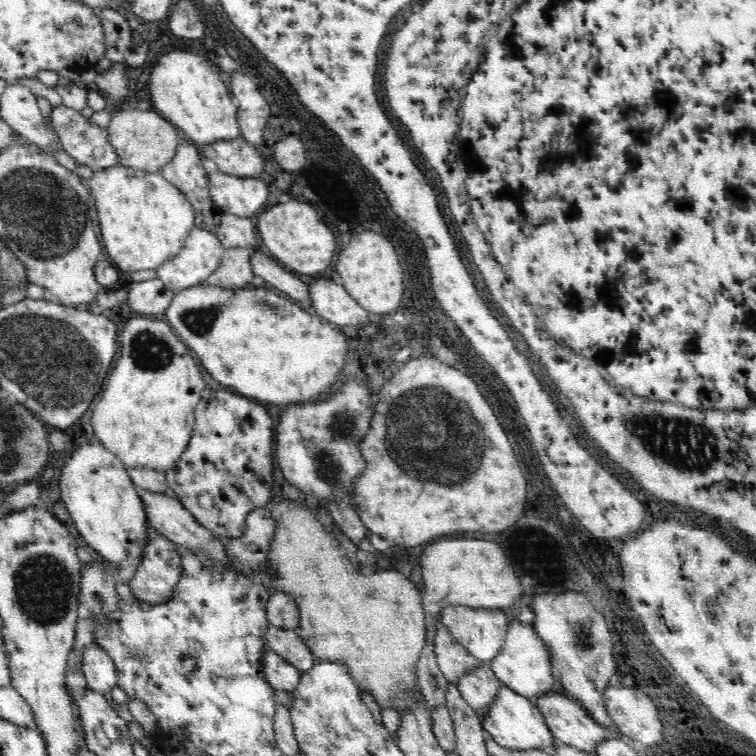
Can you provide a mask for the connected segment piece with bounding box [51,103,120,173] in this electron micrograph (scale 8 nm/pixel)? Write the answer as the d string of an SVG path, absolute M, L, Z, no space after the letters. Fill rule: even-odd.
M63 103L56 104L52 107L51 120L53 129L55 130L59 140L62 143L66 154L72 158L72 162L77 166L88 166L93 172L116 166L120 162L118 149L114 147L114 143L110 140L108 129L102 128L100 124L88 121L88 116L84 116L82 111L75 108L68 108Z

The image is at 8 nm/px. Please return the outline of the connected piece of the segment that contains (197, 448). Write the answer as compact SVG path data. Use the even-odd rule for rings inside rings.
M209 390L194 407L193 430L188 446L172 468L165 471L166 486L178 495L178 500L188 509L200 524L223 537L240 538L246 530L246 518L251 510L269 506L272 501L271 471L272 464L272 428L266 408L252 402L246 396ZM210 494L215 500L212 510L200 508L200 495Z

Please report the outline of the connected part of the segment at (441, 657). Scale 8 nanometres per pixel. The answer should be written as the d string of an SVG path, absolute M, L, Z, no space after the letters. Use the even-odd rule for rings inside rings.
M440 622L437 624L434 646L437 664L448 683L458 683L468 674L489 665L489 662L472 656L466 647L456 642Z

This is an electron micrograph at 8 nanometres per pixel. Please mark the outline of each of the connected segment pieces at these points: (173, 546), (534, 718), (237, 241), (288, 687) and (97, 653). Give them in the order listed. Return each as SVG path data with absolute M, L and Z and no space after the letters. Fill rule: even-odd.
M147 519L150 534L146 535L141 544L138 568L136 574L129 584L134 596L140 601L146 601L155 605L170 600L174 588L180 585L182 574L184 574L184 556L180 554L180 546L176 541L170 540L162 531L152 525Z
M502 685L492 702L489 714L483 718L484 730L490 732L491 737L500 746L512 751L544 751L548 754L558 752L558 738L546 723L541 708L530 702L528 697Z
M220 212L215 226L215 235L226 249L244 245L261 247L256 228L250 217Z
M268 650L264 656L264 673L276 690L294 692L303 672L279 654Z
M98 643L89 644L83 652L83 671L88 686L96 692L110 696L118 688L120 673L114 659Z

